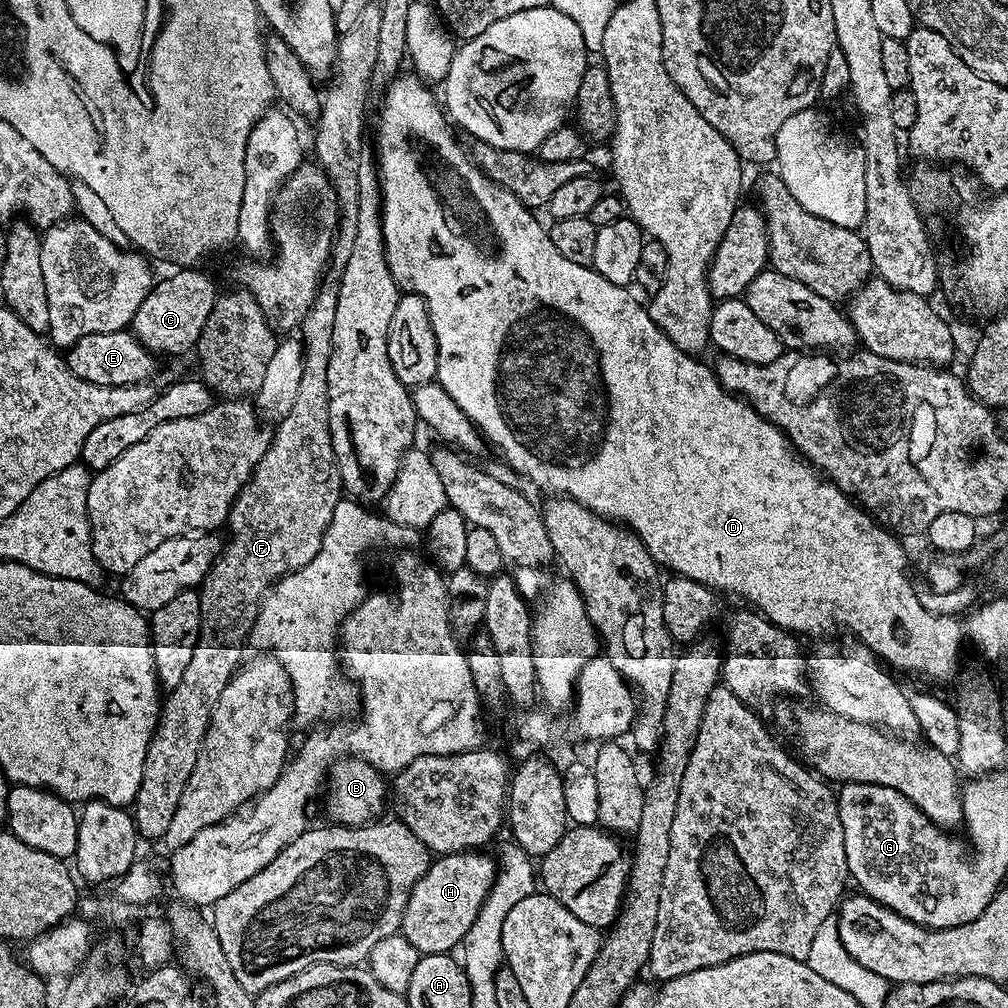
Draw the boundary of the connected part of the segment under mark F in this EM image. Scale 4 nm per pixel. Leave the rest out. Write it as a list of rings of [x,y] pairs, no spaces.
[[[321,283],[320,291],[316,293],[314,302],[298,329],[305,350],[302,383],[298,385],[294,406],[290,406],[290,414],[286,414],[283,420],[279,421],[277,428],[280,429],[271,437],[266,454],[252,472],[252,479],[236,495],[236,501],[228,509],[226,529],[228,528],[229,534],[232,535],[232,541],[223,545],[220,555],[216,557],[208,572],[208,577],[198,588],[202,610],[198,646],[194,646],[194,654],[190,657],[184,677],[178,681],[178,686],[174,686],[163,697],[160,720],[146,750],[142,782],[138,786],[134,801],[136,830],[143,839],[145,836],[148,840],[160,842],[163,841],[166,830],[170,830],[170,821],[174,819],[174,810],[178,810],[182,790],[186,790],[186,782],[190,782],[190,773],[198,762],[198,754],[202,750],[202,742],[206,738],[214,706],[218,706],[218,697],[222,690],[226,690],[226,686],[245,659],[244,644],[246,648],[256,615],[260,613],[261,600],[280,577],[298,571],[302,566],[306,566],[306,562],[312,561],[314,554],[318,554],[322,538],[326,534],[326,526],[330,526],[330,518],[334,518],[334,506],[338,506],[342,498],[339,466],[331,442],[330,395],[326,380],[339,290],[335,283],[328,283]]]

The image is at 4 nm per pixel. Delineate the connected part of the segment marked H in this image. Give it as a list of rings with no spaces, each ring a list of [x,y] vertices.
[[[471,850],[433,859],[426,875],[418,878],[414,890],[410,890],[400,932],[421,956],[448,954],[451,948],[463,945],[464,936],[474,926],[474,918],[478,918],[478,910],[482,910],[496,880],[497,865],[493,857],[491,860],[484,854]]]

